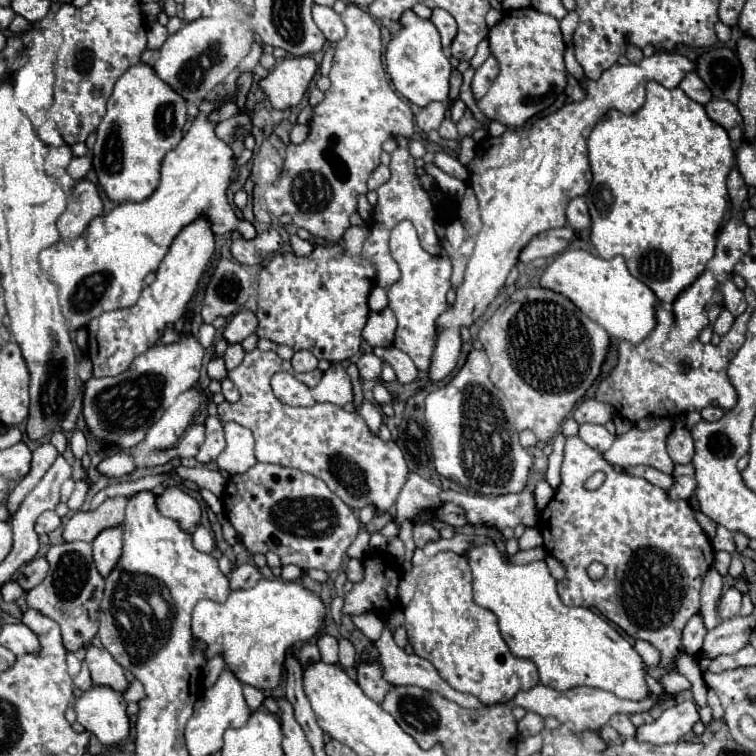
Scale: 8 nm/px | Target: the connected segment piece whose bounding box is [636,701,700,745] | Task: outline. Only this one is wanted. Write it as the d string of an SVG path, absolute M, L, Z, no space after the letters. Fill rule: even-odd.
M692 701L676 703L674 707L666 709L654 723L642 725L636 731L636 739L650 743L650 745L664 745L676 743L684 735L692 731L692 725L700 719L698 709Z

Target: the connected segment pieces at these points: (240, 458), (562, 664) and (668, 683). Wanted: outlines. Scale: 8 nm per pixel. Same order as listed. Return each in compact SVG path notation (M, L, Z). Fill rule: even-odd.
M228 421L224 423L226 433L226 449L218 457L218 467L228 475L238 475L248 471L254 463L254 437L250 429Z
M494 545L472 547L464 555L474 573L474 601L498 615L500 633L508 649L512 655L532 659L538 665L542 685L556 691L588 685L632 701L652 695L644 679L646 665L636 649L592 609L564 605L556 591L556 579L544 561L528 565L504 563Z
M678 671L666 673L666 675L660 679L660 683L662 683L662 687L664 687L670 695L678 695L678 693L690 689L690 681L688 681L684 675L680 675Z

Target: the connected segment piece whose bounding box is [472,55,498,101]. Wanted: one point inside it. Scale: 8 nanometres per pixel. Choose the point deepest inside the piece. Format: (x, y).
(486, 73)

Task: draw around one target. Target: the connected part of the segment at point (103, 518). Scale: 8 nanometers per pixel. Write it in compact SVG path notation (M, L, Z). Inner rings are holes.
M126 497L106 499L96 511L80 511L64 525L64 541L86 541L92 543L94 537L110 527L122 527Z

